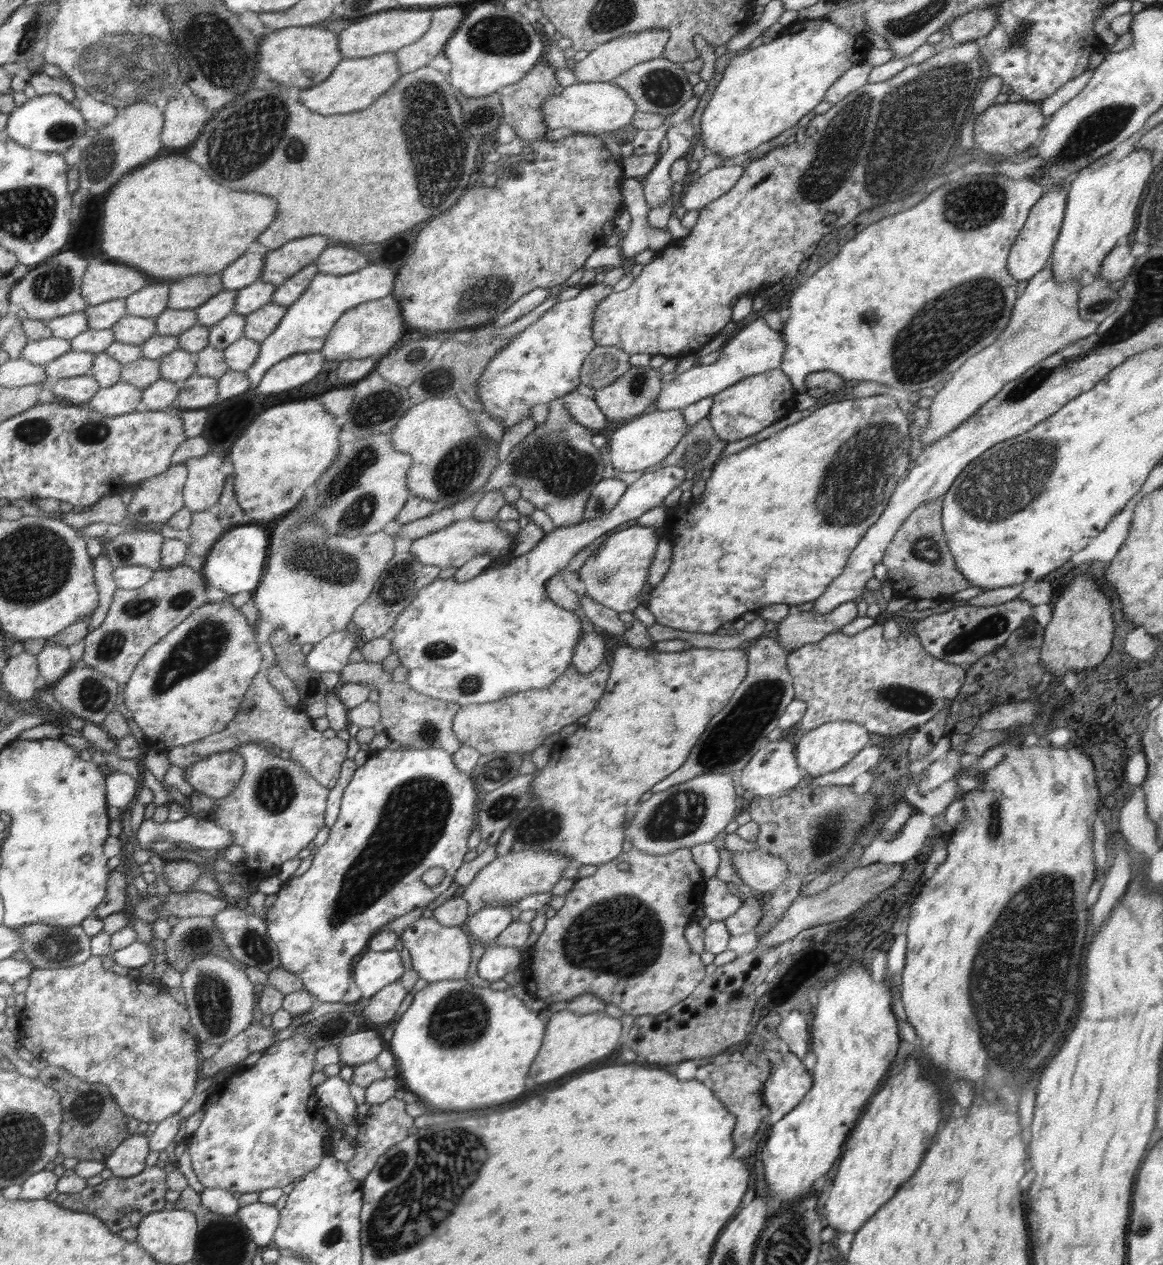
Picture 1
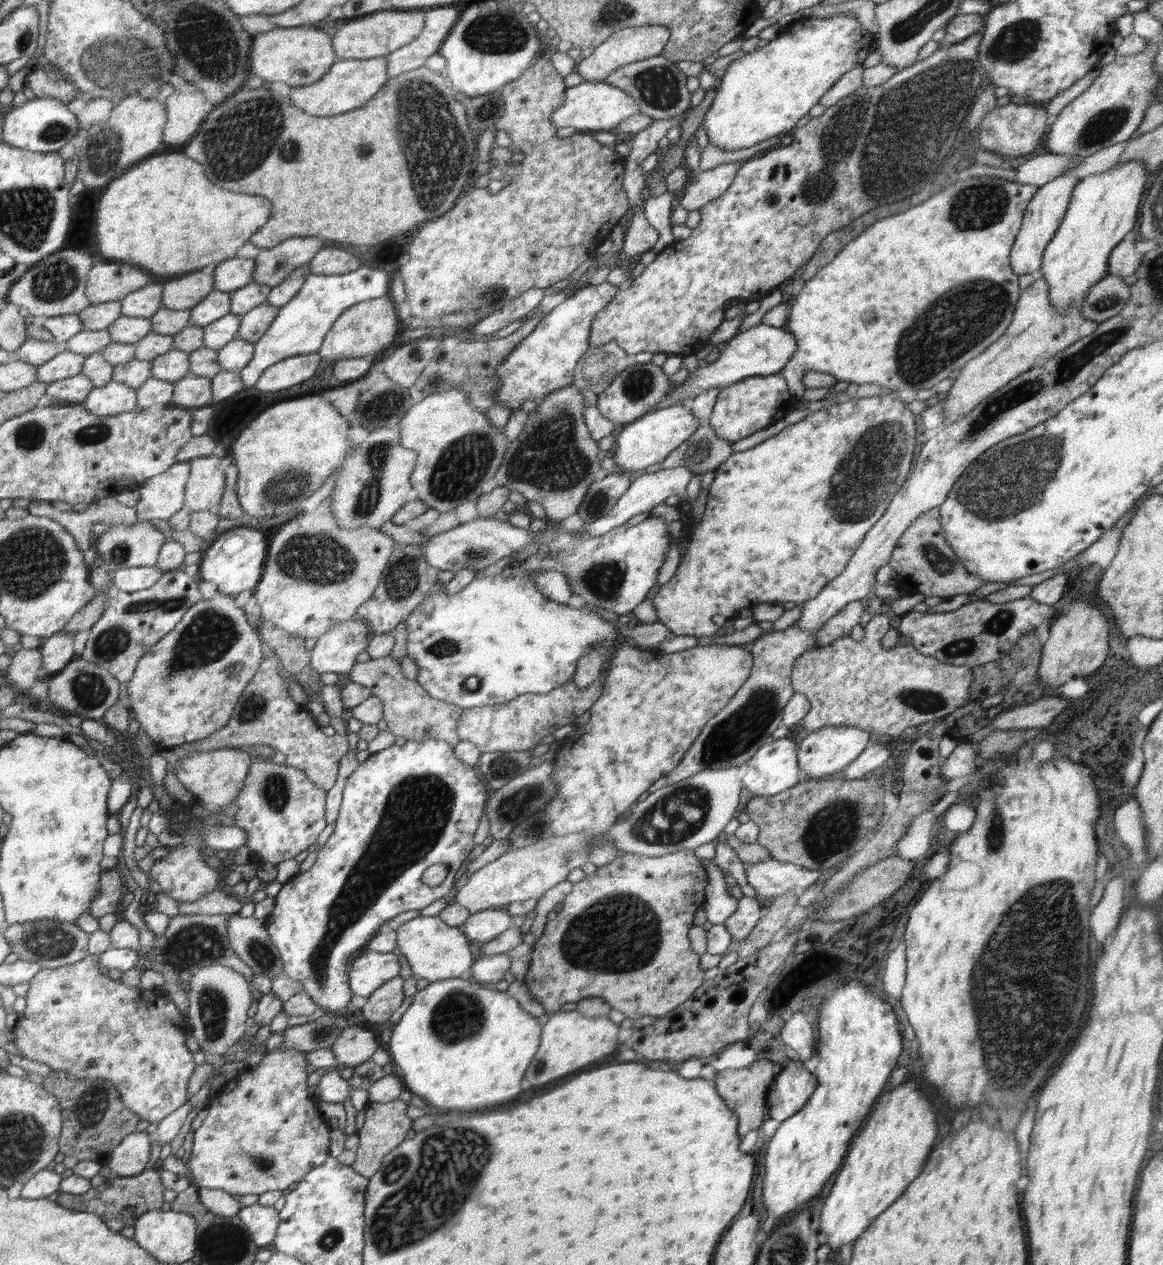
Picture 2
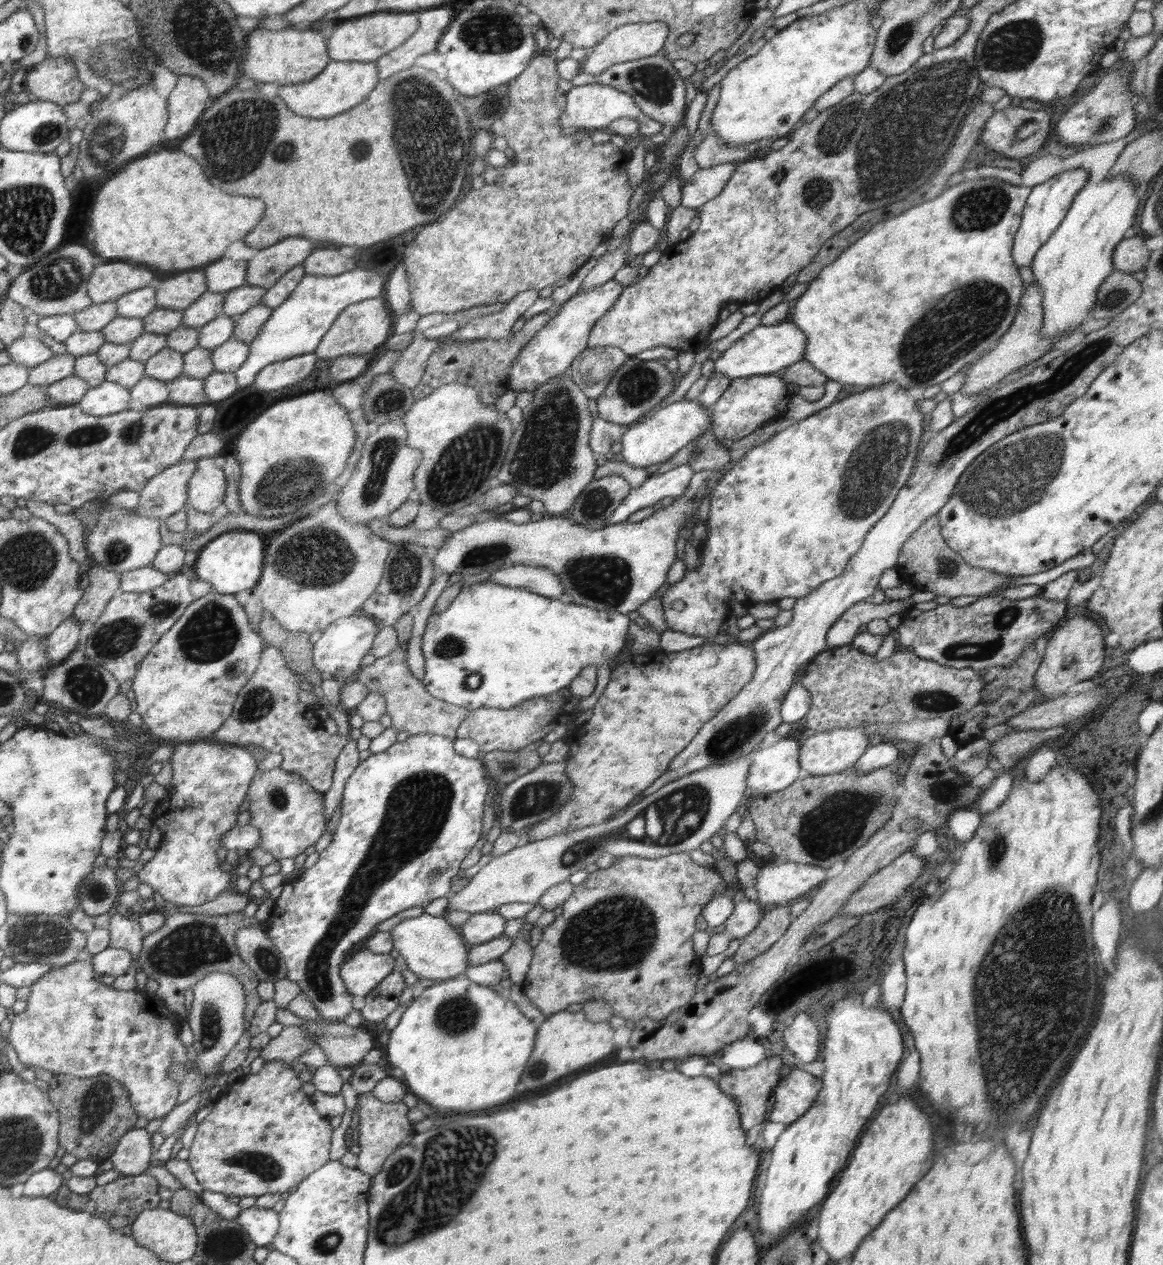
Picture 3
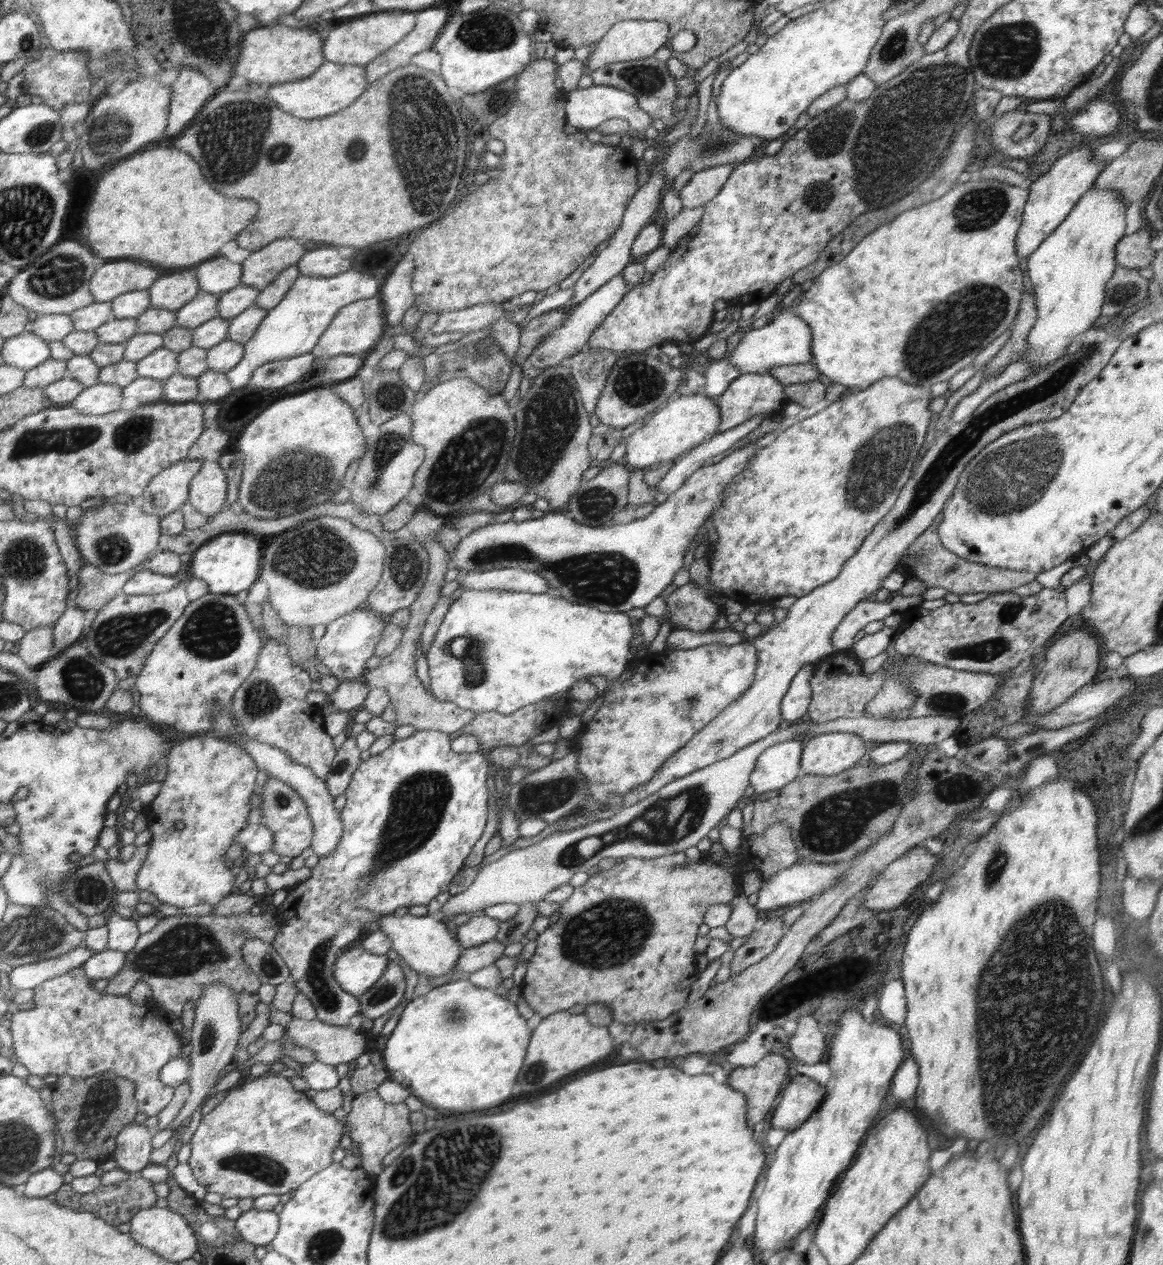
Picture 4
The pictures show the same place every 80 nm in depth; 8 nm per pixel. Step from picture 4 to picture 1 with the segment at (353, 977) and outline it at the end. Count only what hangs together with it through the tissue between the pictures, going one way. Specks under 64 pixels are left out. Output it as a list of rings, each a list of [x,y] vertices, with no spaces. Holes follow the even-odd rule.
[[[392,948],[382,952],[368,951],[358,959],[353,981],[365,1000],[374,997],[379,990],[400,980],[404,964],[400,952]]]

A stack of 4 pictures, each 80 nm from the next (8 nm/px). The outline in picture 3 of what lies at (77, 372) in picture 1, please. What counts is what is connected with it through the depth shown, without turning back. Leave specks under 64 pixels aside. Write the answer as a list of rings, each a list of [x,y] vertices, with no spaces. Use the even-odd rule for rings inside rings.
[[[69,353],[56,355],[29,370],[28,384],[49,385],[69,377],[74,370],[74,356]]]

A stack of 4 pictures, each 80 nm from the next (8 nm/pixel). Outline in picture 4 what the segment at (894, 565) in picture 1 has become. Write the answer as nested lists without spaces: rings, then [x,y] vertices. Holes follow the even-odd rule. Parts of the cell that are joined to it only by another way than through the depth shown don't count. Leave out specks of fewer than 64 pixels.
[[[938,515],[933,523],[919,536],[910,547],[906,550],[906,555],[910,558],[908,561],[909,574],[907,580],[919,580],[928,585],[928,588],[943,588],[947,589],[952,594],[974,594],[976,592],[988,592],[988,593],[1006,593],[1016,588],[1024,586],[1024,584],[1030,584],[1035,582],[1036,574],[1028,571],[1016,571],[1008,570],[1008,568],[996,568],[992,566],[984,566],[976,563],[967,562],[964,559],[960,559],[958,555],[944,549],[937,533],[937,528],[941,523],[941,515]]]

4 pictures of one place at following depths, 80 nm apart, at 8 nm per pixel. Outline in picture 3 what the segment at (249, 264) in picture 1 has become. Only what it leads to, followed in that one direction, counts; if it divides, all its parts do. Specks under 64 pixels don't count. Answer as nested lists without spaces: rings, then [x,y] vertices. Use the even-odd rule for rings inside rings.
[[[227,258],[211,262],[204,267],[208,278],[208,290],[227,293],[245,284],[246,262],[232,262]]]

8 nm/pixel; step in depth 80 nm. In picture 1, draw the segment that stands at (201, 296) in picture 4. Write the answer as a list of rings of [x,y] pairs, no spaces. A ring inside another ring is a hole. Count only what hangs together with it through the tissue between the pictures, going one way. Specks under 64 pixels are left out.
[[[236,290],[217,292],[196,309],[196,325],[211,327],[233,312]]]

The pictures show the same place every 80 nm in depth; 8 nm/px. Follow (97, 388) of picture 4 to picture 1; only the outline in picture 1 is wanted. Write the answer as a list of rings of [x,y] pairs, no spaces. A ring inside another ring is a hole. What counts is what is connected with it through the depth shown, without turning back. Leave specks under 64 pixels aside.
[[[115,382],[112,386],[99,388],[98,392],[84,404],[92,407],[104,416],[120,416],[135,410],[140,402],[143,389],[128,382]]]

